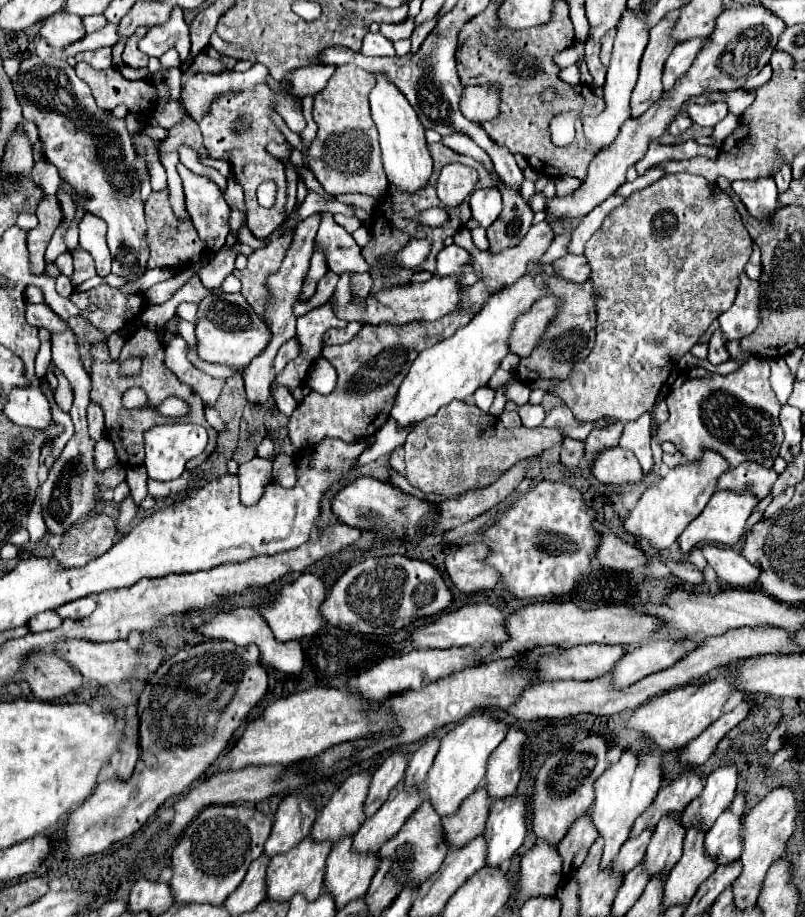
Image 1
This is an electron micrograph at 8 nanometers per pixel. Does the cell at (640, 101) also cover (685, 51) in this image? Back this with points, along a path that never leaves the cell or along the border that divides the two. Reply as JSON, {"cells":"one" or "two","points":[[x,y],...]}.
{"cells":"two","points":[[664,92],[661,81],[664,64],[668,60],[669,55],[674,51],[677,43]]}

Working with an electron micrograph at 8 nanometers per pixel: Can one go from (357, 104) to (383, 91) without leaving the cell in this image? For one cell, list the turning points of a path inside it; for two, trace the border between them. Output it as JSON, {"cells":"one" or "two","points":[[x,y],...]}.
{"cells":"two","points":[[375,73],[377,82],[369,95],[369,109],[371,109],[372,120],[379,132],[381,159],[387,178]]}

